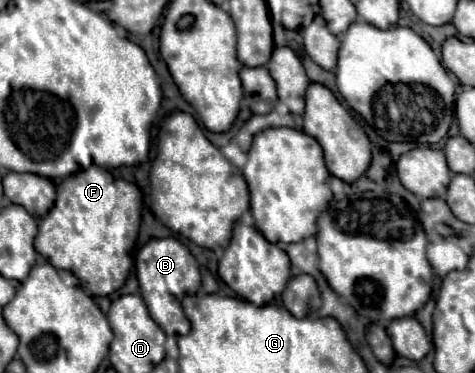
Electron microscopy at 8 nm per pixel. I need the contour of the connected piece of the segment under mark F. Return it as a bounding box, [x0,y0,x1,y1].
[35,165,141,297]

